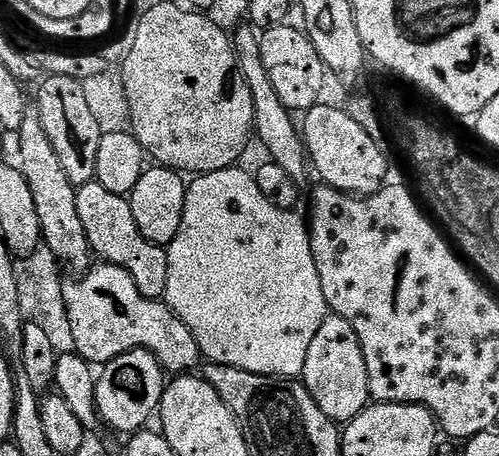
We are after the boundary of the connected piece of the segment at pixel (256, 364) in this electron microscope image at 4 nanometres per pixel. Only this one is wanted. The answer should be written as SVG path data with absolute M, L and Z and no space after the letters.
M242 166L203 172L189 181L180 232L166 248L168 286L164 303L192 330L199 353L209 363L236 366L261 376L301 377L308 346L324 326L328 309L312 254L310 229L298 214L268 202L264 190Z

